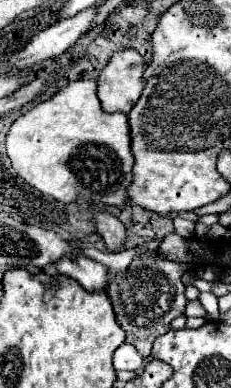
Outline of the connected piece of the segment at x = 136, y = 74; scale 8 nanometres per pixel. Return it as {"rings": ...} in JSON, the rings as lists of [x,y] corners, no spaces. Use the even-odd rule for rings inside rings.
{"rings":[[[134,49],[116,51],[96,77],[96,91],[106,113],[128,113],[144,89],[146,63]]]}

